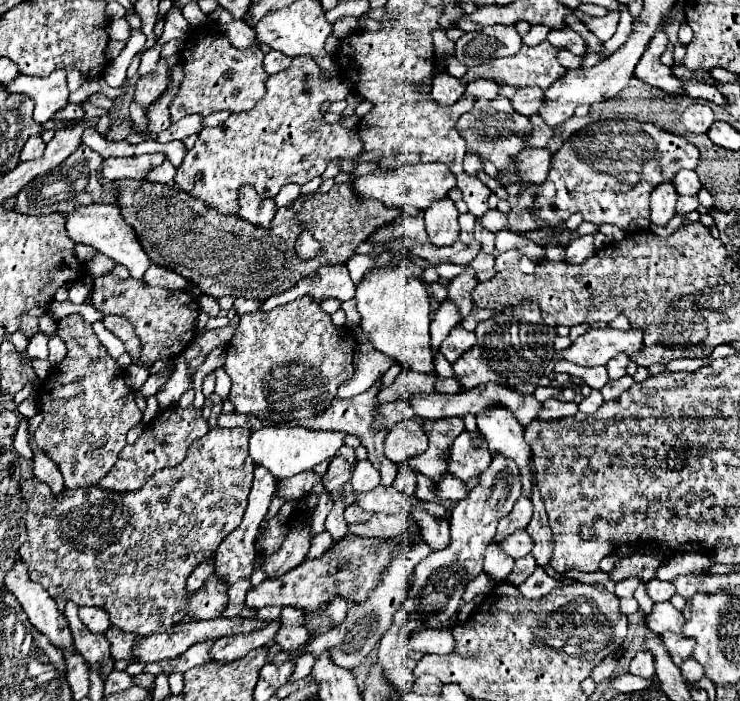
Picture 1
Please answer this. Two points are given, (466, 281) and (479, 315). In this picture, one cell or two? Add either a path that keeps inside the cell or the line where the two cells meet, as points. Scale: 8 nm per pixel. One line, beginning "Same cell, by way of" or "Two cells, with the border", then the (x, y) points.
Two cells, with the border (461, 319), (464, 319), (464, 317), (470, 315), (470, 313), (474, 310), (475, 306)

